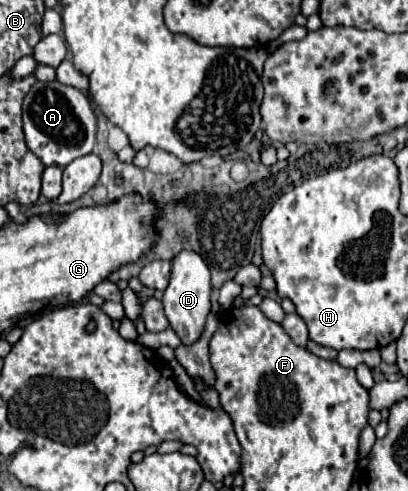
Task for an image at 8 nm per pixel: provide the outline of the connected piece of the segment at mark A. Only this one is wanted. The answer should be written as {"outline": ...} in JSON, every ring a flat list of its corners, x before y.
{"outline":[[35,81,23,99,23,133,27,147,43,161,43,165,65,167,69,161,91,153,95,145,97,119,85,93,59,81]]}

